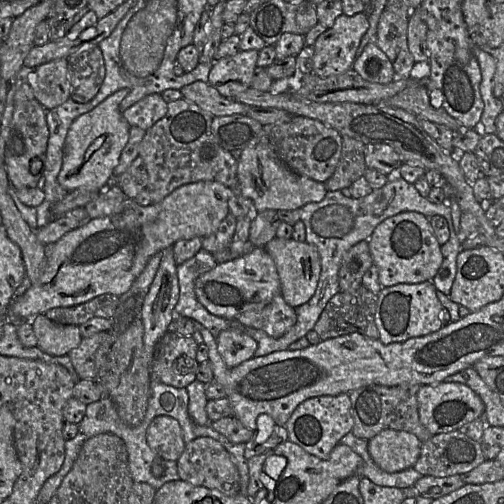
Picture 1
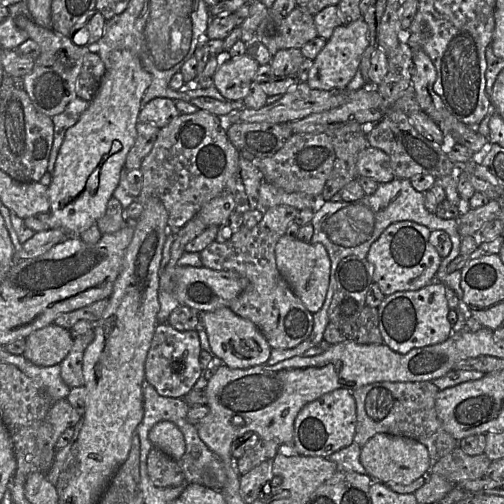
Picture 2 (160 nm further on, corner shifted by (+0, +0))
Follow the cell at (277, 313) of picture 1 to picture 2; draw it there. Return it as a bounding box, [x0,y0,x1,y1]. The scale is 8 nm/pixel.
[201,225,313,349]

